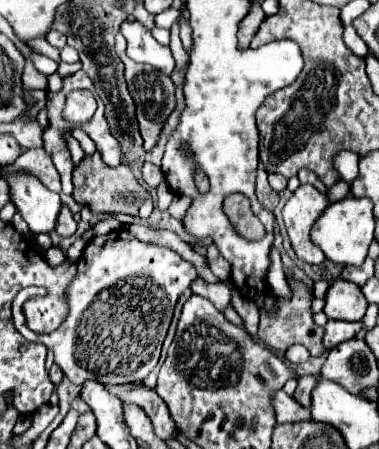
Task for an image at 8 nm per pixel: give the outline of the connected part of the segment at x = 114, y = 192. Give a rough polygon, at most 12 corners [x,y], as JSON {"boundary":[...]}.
{"boundary":[[95,153],[73,171],[73,197],[93,211],[149,217],[153,199],[129,167]]}

